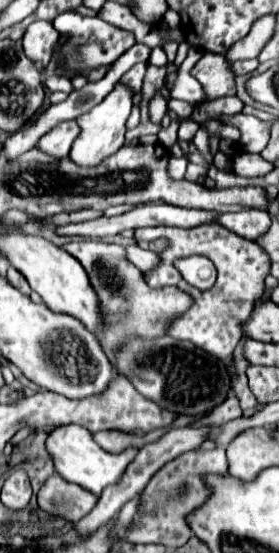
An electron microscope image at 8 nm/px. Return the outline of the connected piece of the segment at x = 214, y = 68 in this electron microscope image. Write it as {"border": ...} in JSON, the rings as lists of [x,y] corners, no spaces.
{"border":[[[205,52],[201,60],[193,66],[191,74],[201,82],[207,100],[223,98],[235,92],[235,82],[231,70],[227,70],[227,60],[219,54]]]}

